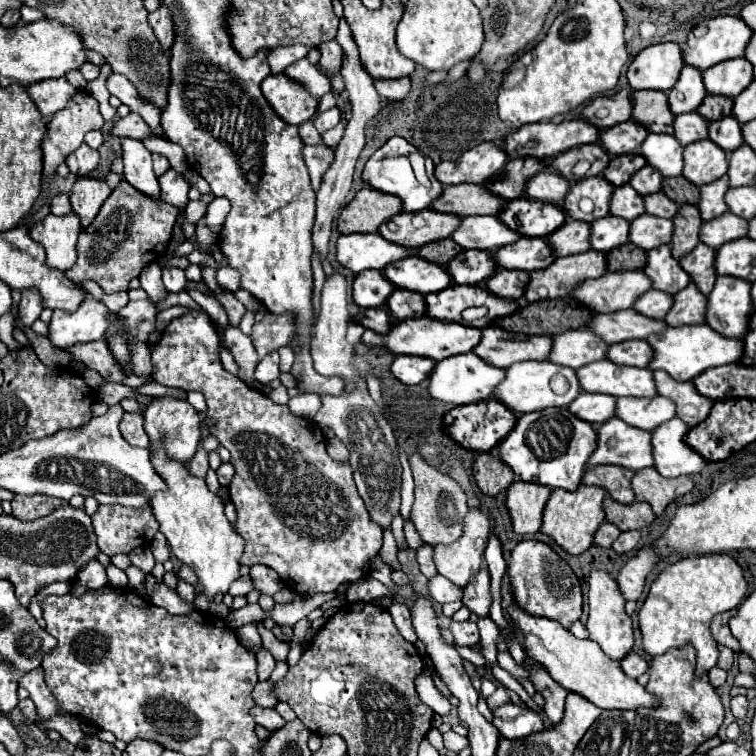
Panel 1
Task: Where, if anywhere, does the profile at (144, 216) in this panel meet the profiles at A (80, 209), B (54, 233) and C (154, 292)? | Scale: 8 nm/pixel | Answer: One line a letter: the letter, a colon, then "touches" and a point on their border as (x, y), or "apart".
A: touches (98, 212)
B: touches (76, 252)
C: touches (145, 265)

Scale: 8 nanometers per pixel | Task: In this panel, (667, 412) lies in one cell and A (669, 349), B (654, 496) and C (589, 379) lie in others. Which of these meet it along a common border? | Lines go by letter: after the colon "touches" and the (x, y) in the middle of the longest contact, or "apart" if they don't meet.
A: apart
B: apart
C: touches (637, 397)

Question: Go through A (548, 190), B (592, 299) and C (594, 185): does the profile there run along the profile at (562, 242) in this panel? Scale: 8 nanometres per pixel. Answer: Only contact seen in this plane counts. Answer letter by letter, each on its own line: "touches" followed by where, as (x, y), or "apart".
A: apart
B: apart
C: touches (579, 220)

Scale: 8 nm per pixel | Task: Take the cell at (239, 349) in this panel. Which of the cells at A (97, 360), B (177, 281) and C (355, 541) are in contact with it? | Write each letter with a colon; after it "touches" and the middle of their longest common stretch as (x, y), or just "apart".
A: apart
B: apart
C: touches (248, 383)

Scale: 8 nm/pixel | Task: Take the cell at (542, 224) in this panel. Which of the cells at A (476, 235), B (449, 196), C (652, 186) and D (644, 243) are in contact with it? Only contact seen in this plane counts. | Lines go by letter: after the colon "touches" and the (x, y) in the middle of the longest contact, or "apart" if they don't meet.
A: touches (509, 227)
B: touches (502, 207)
C: apart
D: apart

